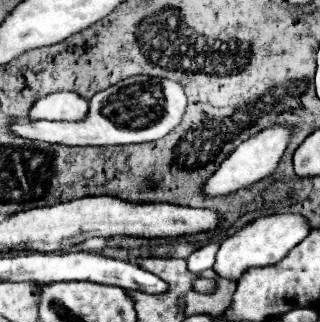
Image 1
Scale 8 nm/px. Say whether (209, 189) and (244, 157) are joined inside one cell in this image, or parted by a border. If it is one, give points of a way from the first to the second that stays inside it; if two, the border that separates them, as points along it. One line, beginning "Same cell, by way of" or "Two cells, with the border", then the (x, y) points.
Same cell, by way of (231, 173)

